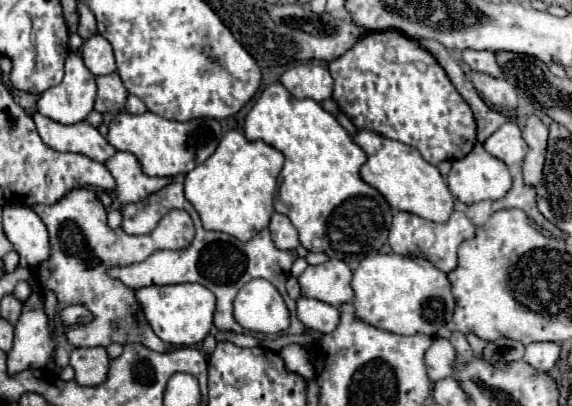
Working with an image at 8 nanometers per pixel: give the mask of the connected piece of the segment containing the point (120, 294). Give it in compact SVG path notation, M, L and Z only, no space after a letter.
M74 188L64 194L56 204L30 206L46 224L50 232L52 258L36 268L34 278L44 290L54 290L58 304L84 304L94 314L94 320L86 326L74 326L66 332L66 340L72 346L104 346L112 342L140 342L150 350L166 352L172 346L162 342L148 326L138 302L134 300L134 290L106 274L108 266L126 266L146 260L156 250L178 250L186 248L194 238L194 224L186 210L170 210L150 234L128 236L122 228L110 230L106 224L106 208L88 188Z

